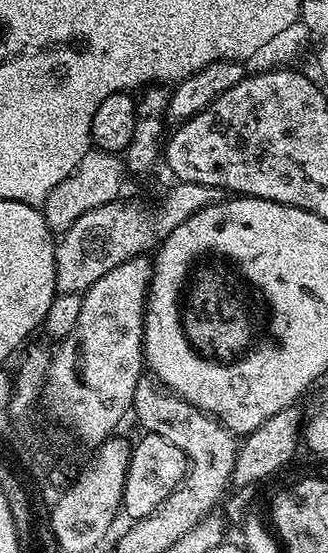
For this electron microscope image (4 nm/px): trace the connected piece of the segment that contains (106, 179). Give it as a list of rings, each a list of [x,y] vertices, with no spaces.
[[[90,148],[89,152],[83,155],[83,159],[79,159],[75,171],[67,175],[67,179],[63,179],[63,183],[59,183],[59,187],[55,187],[47,195],[43,206],[47,227],[53,230],[54,234],[62,235],[85,212],[118,200],[122,196],[121,184],[125,180],[125,162],[118,154]]]

